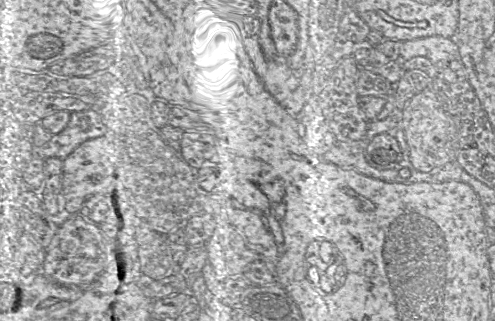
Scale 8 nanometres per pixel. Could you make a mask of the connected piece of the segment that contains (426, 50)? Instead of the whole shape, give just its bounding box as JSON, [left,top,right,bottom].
[401,35,459,68]

